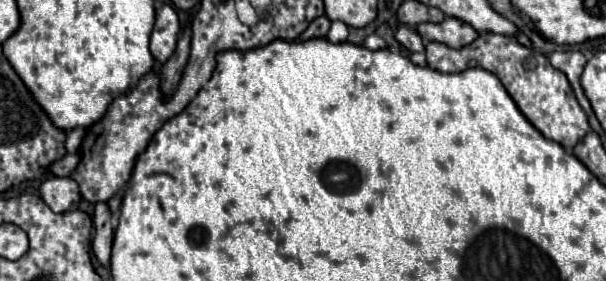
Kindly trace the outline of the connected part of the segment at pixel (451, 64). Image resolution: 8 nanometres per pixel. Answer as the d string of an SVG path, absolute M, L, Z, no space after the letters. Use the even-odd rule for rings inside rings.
M480 33L468 47L460 49L450 49L442 43L428 43L426 45L426 61L430 69L442 71L442 73L460 73L468 67L482 67L490 73L494 73L510 97L516 101L518 109L526 115L526 119L542 131L548 139L560 143L568 153L572 153L574 145L590 131L586 113L578 105L574 91L566 79L566 75L550 65L550 61L540 55L538 57L538 67L534 71L526 71L522 67L522 61L530 55L532 51L524 45L520 45L514 37L506 35L496 35L496 33Z

